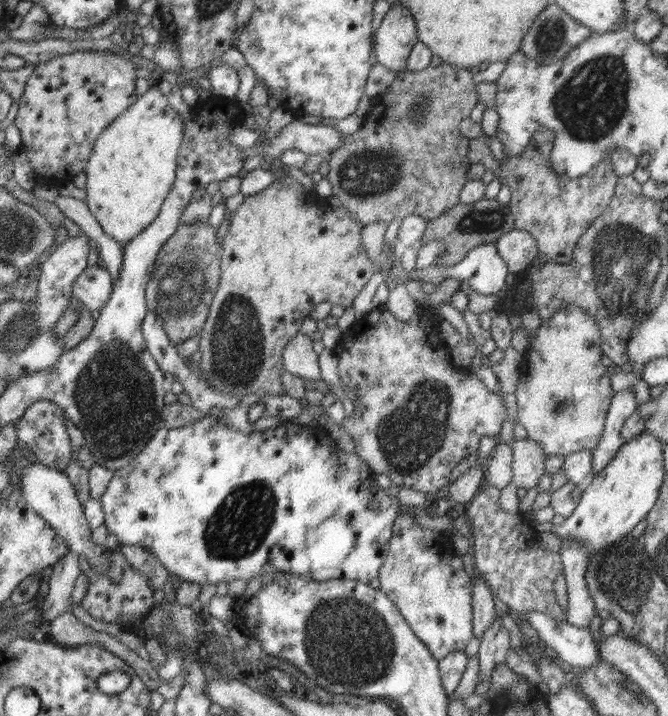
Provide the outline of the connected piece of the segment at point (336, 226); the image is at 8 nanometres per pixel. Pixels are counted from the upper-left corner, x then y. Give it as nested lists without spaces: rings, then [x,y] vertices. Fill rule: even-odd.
[[[285,174],[284,178],[276,179],[269,184],[262,192],[244,197],[243,202],[236,211],[231,213],[228,232],[222,239],[222,261],[221,277],[219,286],[216,290],[212,304],[210,304],[209,313],[206,317],[203,329],[199,334],[200,351],[200,369],[206,373],[207,380],[211,386],[227,396],[235,396],[240,400],[246,395],[254,394],[258,397],[268,394],[268,396],[281,396],[285,394],[282,386],[281,375],[285,371],[283,368],[282,354],[284,347],[299,333],[301,324],[309,316],[317,304],[330,302],[332,305],[340,305],[344,308],[352,307],[356,296],[364,289],[369,282],[370,277],[375,274],[374,263],[368,257],[366,250],[362,247],[361,231],[364,228],[346,208],[340,206],[338,209],[332,209],[324,199],[317,197],[315,193],[308,190],[308,187],[292,179],[291,175]]]

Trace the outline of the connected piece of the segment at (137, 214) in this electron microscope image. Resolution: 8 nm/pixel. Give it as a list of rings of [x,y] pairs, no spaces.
[[[153,82],[146,93],[137,97],[112,124],[109,124],[94,143],[89,162],[85,168],[85,201],[102,231],[118,243],[125,244],[141,234],[156,220],[166,195],[175,181],[177,154],[183,139],[185,119],[178,115],[168,103],[168,97],[160,92]]]

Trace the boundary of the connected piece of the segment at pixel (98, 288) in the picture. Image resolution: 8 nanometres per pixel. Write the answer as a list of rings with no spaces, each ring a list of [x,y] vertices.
[[[98,265],[88,266],[72,286],[73,301],[89,311],[104,307],[112,292],[111,274]]]

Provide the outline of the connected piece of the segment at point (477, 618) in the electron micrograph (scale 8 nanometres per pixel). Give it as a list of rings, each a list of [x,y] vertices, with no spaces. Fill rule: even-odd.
[[[482,578],[473,584],[473,636],[481,636],[497,618],[499,603],[496,596]]]

